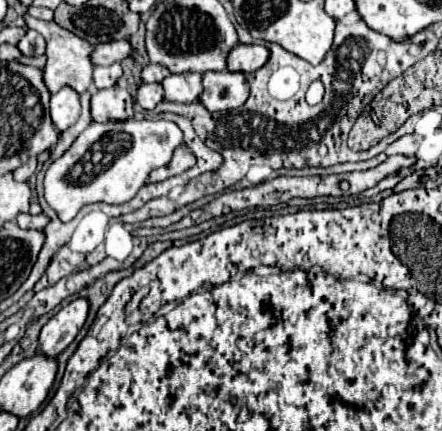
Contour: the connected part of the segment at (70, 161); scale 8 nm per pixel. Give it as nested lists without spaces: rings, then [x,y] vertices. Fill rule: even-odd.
[[[127,118],[103,124],[91,122],[71,148],[49,166],[45,174],[45,200],[61,222],[69,222],[85,204],[125,204],[147,184],[151,170],[171,160],[173,150],[181,142],[183,132],[169,120]]]

